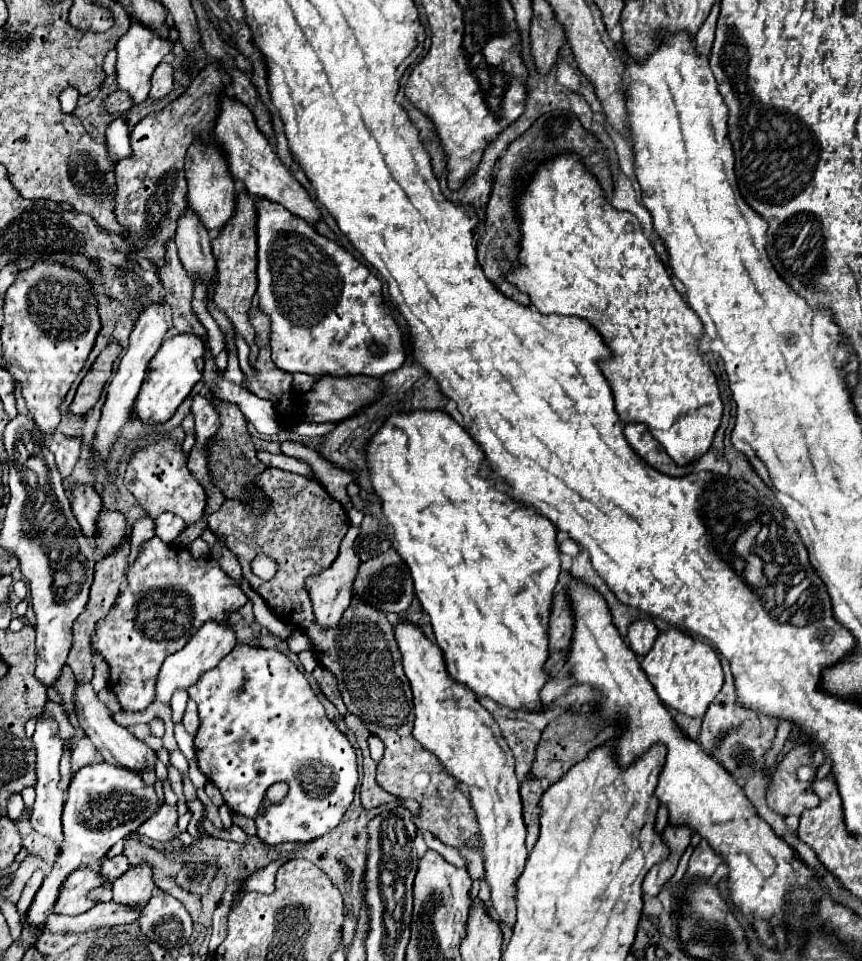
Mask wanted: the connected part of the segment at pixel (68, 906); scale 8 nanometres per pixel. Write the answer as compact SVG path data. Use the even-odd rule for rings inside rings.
M89 867L73 871L61 889L61 895L55 905L55 913L79 915L89 911L93 905L97 905L97 899L89 899L89 891L103 885L109 887L111 881L107 881L99 871L93 871Z

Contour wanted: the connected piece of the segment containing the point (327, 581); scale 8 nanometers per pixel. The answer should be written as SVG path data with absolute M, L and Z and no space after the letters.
M349 527L345 539L341 541L341 551L339 551L339 557L323 571L323 575L317 575L317 577L309 577L307 583L305 583L305 589L309 591L309 597L311 603L313 603L313 613L315 613L315 621L325 627L325 629L331 629L339 623L343 611L349 607L351 603L351 597L353 597L353 579L357 575L357 567L359 567L359 559L353 551L353 543L359 535L359 527Z

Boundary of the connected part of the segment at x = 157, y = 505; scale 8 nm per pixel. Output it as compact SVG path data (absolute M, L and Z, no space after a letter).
M163 437L137 449L125 469L125 487L147 511L149 517L157 517L165 511L181 517L187 525L197 523L205 509L205 491L193 473L187 469L187 455L181 449L181 441L173 437Z

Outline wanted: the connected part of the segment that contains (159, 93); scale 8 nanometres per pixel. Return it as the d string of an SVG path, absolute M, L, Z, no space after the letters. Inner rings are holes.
M159 63L151 77L151 99L163 99L173 89L173 67L169 63Z

